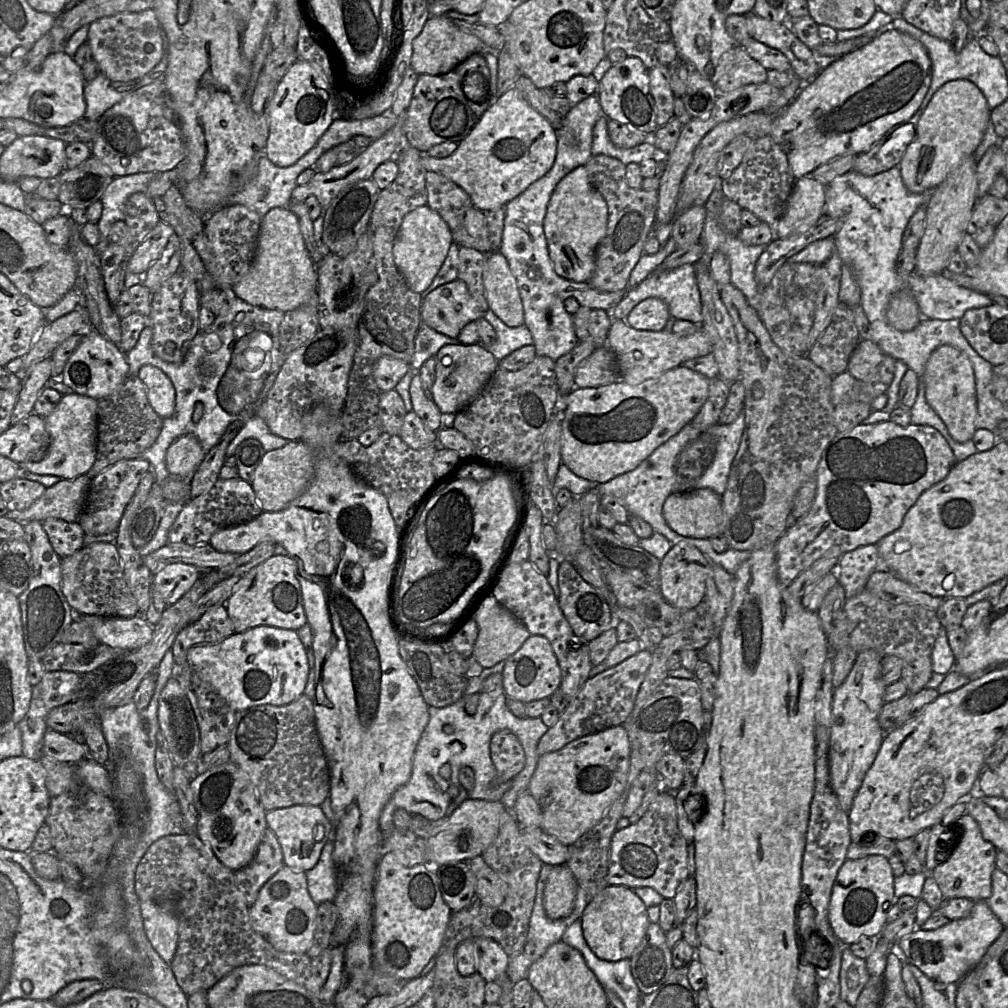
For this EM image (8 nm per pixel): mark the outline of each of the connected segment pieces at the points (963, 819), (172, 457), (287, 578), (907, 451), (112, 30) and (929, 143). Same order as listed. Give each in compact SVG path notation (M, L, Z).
M967 812L954 822L954 829L956 841L949 849L948 858L928 873L937 882L945 900L964 897L973 901L987 901L992 894L997 849L983 838L977 821Z
M186 434L169 446L166 467L171 476L192 479L205 456L199 440L192 434Z
M273 555L241 576L237 588L225 605L235 633L244 632L259 625L298 630L307 623L302 590L296 576L296 561L290 555Z
M886 421L860 424L847 432L838 432L819 462L815 475L816 496L810 510L801 519L791 522L774 544L779 581L785 586L789 585L833 546L838 546L845 553L859 547L876 545L901 527L906 513L920 495L942 481L955 463L948 442L931 426L910 423L902 427Z
M153 8L101 17L89 24L86 42L100 73L112 81L138 79L153 69L163 56L162 27Z
M956 79L943 84L922 112L916 134L900 162L905 187L913 193L932 192L965 158L973 156L990 120L990 108L971 81Z

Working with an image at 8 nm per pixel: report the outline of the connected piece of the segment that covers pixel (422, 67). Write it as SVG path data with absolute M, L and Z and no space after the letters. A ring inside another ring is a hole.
M430 16L422 31L413 41L411 68L418 74L440 75L451 71L473 53L492 51L475 35L460 30L446 16Z

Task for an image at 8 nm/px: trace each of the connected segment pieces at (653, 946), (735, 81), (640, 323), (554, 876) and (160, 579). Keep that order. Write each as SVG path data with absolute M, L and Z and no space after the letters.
M650 923L641 944L630 958L633 978L642 995L658 990L672 973L672 949L667 946L665 932L658 923Z
M744 47L724 52L711 78L719 93L728 93L748 84L767 81L767 69L753 59Z
M656 297L638 303L625 319L629 326L639 330L662 331L670 318L666 303Z
M556 865L549 873L543 893L543 906L551 920L568 917L574 910L578 882L567 865Z
M185 563L166 565L153 574L153 586L160 593L167 606L177 602L199 579L202 571Z

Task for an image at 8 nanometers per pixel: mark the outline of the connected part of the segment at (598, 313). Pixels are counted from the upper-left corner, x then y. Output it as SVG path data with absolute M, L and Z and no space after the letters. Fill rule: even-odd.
M580 306L573 314L573 323L579 341L590 342L596 348L607 345L611 311Z

